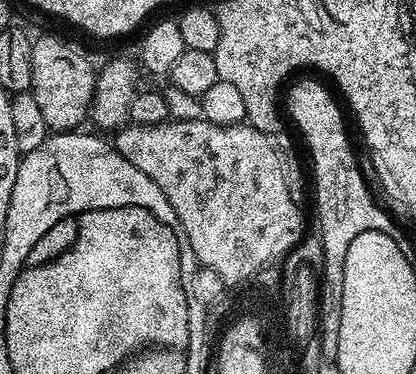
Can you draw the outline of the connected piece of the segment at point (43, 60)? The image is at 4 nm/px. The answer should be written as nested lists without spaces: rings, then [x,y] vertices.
[[[44,34],[32,43],[34,56],[34,80],[31,93],[38,100],[38,108],[45,118],[49,131],[72,132],[89,117],[92,97],[96,87],[97,71],[92,62],[80,50],[75,50],[64,38],[56,34]]]

